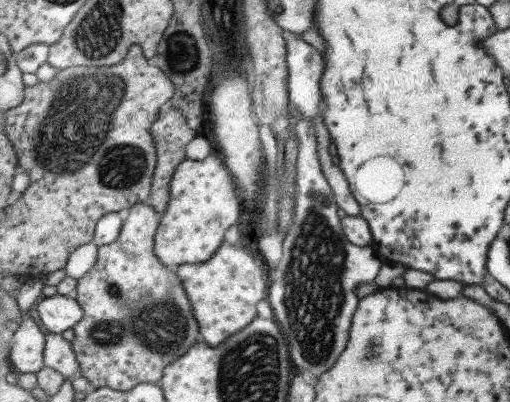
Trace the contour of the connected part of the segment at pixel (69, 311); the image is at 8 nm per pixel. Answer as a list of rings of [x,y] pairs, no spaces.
[[[57,293],[43,297],[34,310],[44,330],[55,334],[64,333],[79,323],[85,311],[76,297]]]

